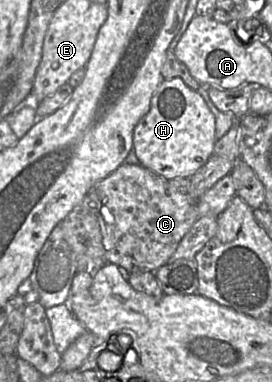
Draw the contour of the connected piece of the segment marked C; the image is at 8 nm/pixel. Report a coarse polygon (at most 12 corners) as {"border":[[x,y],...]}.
{"border":[[141,164],[93,185],[106,262],[155,272],[199,198]]}

